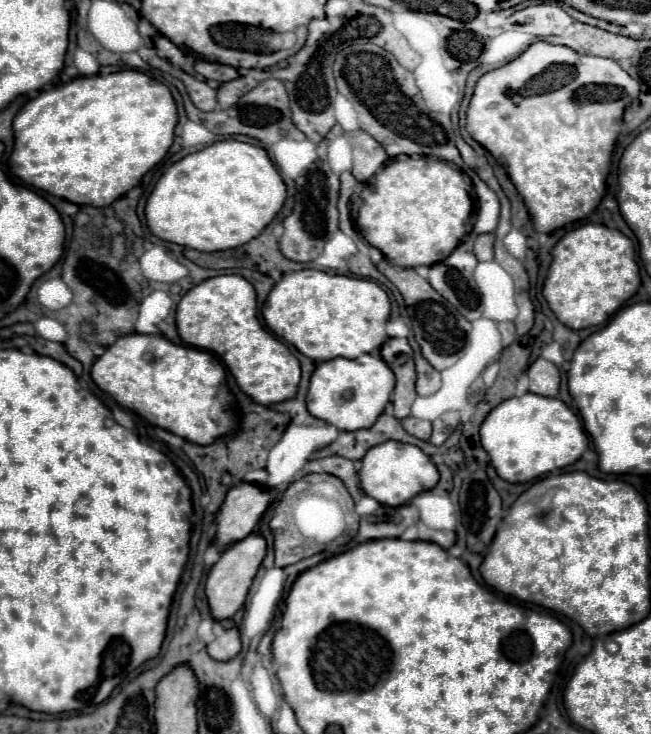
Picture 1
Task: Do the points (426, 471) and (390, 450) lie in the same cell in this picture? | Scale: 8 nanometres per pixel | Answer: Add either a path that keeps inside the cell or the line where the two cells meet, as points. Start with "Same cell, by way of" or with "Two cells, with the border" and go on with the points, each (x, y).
Same cell, by way of (399, 465)

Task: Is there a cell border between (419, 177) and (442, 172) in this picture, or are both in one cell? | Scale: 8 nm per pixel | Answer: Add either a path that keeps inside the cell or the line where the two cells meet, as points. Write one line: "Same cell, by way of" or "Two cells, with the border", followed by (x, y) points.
Same cell, by way of (433, 179)

